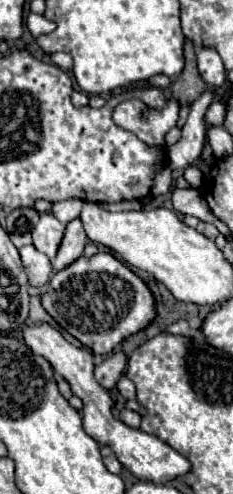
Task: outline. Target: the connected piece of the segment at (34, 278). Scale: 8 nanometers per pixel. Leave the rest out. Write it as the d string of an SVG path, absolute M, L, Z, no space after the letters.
M33 244L19 248L19 254L21 254L23 266L25 266L29 284L31 286L37 286L37 288L45 286L49 282L49 276L53 274L51 260L43 252L39 252Z

